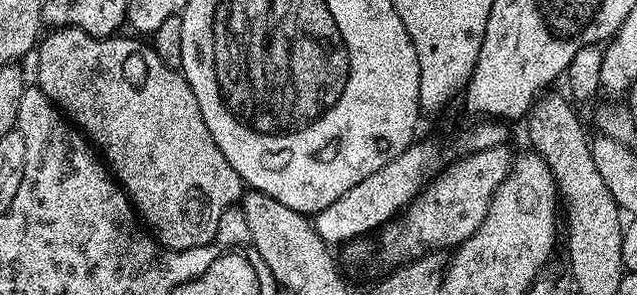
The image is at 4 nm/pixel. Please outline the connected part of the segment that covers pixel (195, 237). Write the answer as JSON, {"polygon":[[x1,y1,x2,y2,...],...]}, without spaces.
{"polygon":[[59,26,49,31,51,34,38,46,38,55,34,58,34,78,33,81,43,92,49,96,50,101,58,107,59,111,93,145,97,153,104,159,113,179,119,184,123,193,130,199,130,205,136,211,137,217,148,227,149,233,163,246,172,250,188,249,192,246,206,246,214,238,214,233,218,230,218,221,222,218,222,209,239,201,244,193,244,183,242,178,228,164,224,152,212,140,212,132,208,132,208,124,204,124,204,116,200,112,200,104,196,104,196,96,188,84,188,80,177,69,169,67,154,51,153,45,141,42,141,37,118,38,119,36,99,36,89,34,83,30,78,30,74,26]]}

